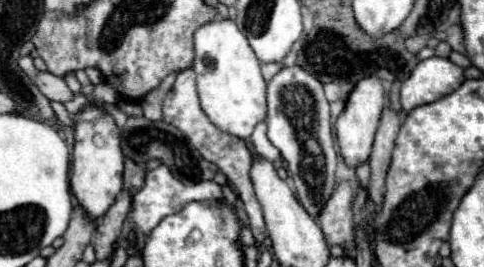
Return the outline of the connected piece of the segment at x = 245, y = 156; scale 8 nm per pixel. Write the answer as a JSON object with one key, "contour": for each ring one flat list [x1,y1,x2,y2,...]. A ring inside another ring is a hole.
{"contour":[[182,70,172,86,172,90,168,92,166,100,164,100,164,122,180,128,180,132,184,132,184,136,192,142,192,146,204,156,204,160,216,164,228,178,228,182,240,192,240,198,244,202,244,210,250,218,250,226,252,226,252,234,256,238,256,244,262,244,266,238,266,230,264,230,264,216,262,216,262,208,260,202,256,200,254,194,254,186,250,180,250,168,252,168,252,152,248,150,246,142,230,136,222,130,218,130,208,116,202,112,200,102,198,102,198,94,196,94,196,74,190,70]]}

